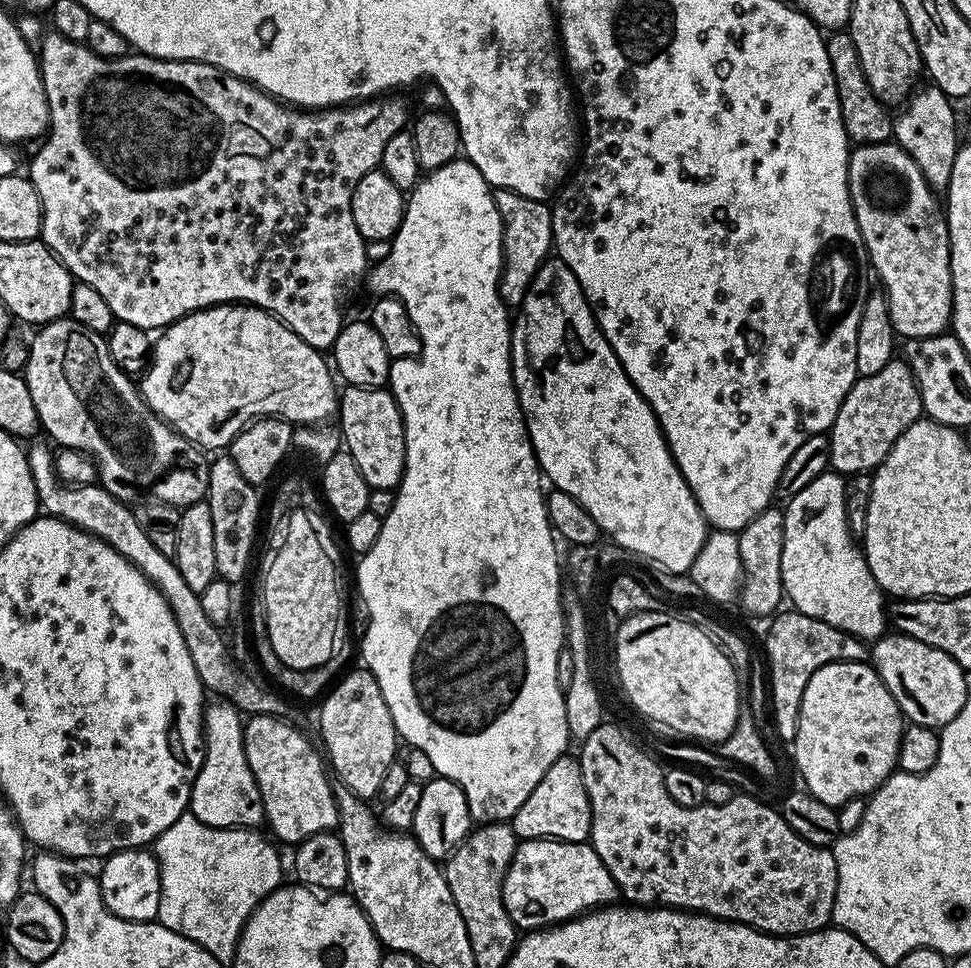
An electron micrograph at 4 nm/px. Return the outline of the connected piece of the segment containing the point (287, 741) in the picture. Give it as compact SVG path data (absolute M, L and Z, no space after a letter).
M249 715L244 724L244 749L246 762L254 774L264 803L264 819L267 827L272 827L271 835L277 841L285 840L289 846L295 846L319 832L333 831L340 823L340 815L336 809L334 784L326 771L326 764L321 753L318 748L318 753L316 753L315 746L294 725L288 723L292 722L279 716Z

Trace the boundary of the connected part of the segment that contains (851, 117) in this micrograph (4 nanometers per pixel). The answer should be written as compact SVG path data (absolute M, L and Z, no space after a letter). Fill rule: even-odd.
M836 30L825 39L824 45L830 58L830 70L838 90L838 106L849 141L856 146L889 143L893 139L894 116L888 113L891 112L889 105L883 104L874 90L870 90L870 82L866 82L866 70L862 70L862 58L858 58L858 46L854 46L854 38L847 30Z

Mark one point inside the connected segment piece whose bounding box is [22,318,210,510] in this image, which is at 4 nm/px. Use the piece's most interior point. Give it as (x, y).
(84, 400)

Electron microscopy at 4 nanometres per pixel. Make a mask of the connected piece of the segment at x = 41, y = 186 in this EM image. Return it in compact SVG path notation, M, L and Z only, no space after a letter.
M54 30L49 31L40 48L38 44L38 63L50 127L43 137L44 145L33 154L26 175L34 190L38 190L39 239L68 267L79 283L94 286L94 290L102 294L116 320L130 322L130 326L145 330L163 330L190 312L239 302L271 312L291 332L298 334L302 342L321 350L331 349L346 323L344 303L352 292L351 284L355 280L363 281L370 267L369 245L354 222L352 192L367 172L380 168L386 142L390 142L394 134L405 131L409 120L408 108L400 97L403 95L385 94L338 108L305 110L289 106L247 80L197 60L157 60L155 56L143 54L108 59L100 57L85 43L75 44Z

